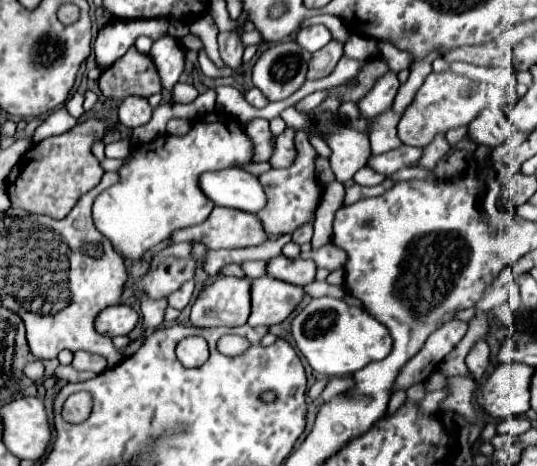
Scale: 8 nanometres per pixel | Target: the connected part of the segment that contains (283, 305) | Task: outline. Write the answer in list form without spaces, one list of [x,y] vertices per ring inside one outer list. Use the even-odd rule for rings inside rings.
[[[270,275],[252,281],[252,313],[248,319],[250,327],[264,325],[272,327],[282,323],[294,313],[294,309],[304,299],[304,291],[298,285],[278,281]]]

